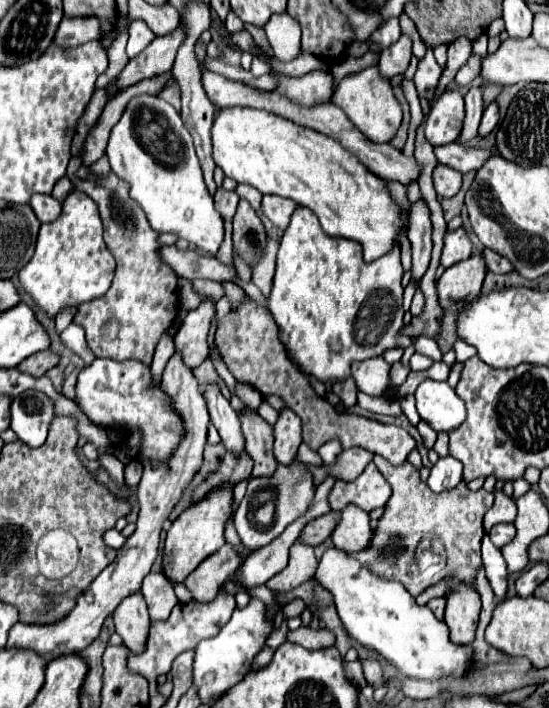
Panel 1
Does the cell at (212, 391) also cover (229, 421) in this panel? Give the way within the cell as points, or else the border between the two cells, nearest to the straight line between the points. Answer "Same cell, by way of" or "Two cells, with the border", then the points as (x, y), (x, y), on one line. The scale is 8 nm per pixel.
Same cell, by way of (215, 414)

